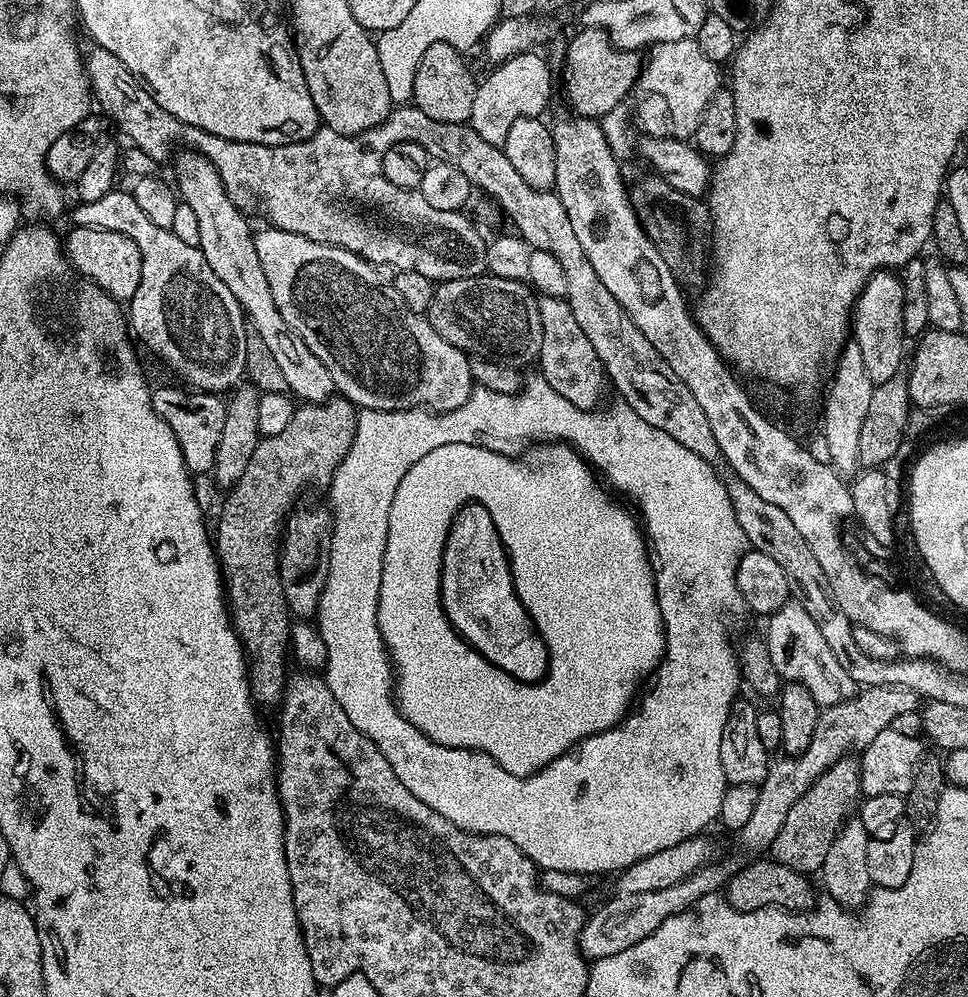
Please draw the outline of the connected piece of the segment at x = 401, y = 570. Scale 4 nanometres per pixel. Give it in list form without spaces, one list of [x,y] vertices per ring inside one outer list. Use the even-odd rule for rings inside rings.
[[[466,444],[464,450],[464,466],[460,466],[460,458],[454,462],[454,458],[446,460],[444,466],[438,466],[438,478],[432,484],[440,484],[440,480],[446,478],[446,486],[442,488],[408,488],[410,490],[410,500],[406,500],[406,494],[394,490],[394,502],[390,506],[390,526],[386,534],[386,554],[384,561],[390,562],[390,572],[396,562],[396,572],[390,576],[382,576],[382,586],[378,590],[378,630],[382,634],[384,644],[388,648],[388,656],[392,660],[394,669],[394,696],[398,701],[400,713],[404,715],[417,728],[422,730],[424,735],[438,742],[442,746],[451,748],[473,748],[475,752],[485,752],[502,770],[506,770],[515,776],[530,776],[533,772],[554,762],[562,754],[566,754],[571,748],[576,747],[581,740],[588,736],[593,736],[599,732],[605,732],[606,729],[612,728],[615,724],[620,723],[629,711],[628,703],[637,695],[636,687],[640,684],[643,676],[651,677],[655,673],[660,659],[656,650],[654,650],[654,632],[652,632],[652,620],[654,610],[646,610],[646,596],[634,596],[634,578],[632,578],[632,566],[628,560],[622,560],[618,546],[608,544],[608,510],[598,510],[596,504],[596,494],[548,494],[548,478],[532,478],[532,466],[530,458],[524,455],[517,458],[515,456],[503,456],[494,450],[482,450],[482,446],[470,446]],[[484,480],[488,480],[488,502],[490,502],[490,492],[492,492],[492,502],[494,502],[494,518],[498,526],[502,526],[502,536],[506,544],[512,548],[512,558],[514,558],[514,568],[516,568],[516,578],[518,578],[518,598],[522,600],[526,614],[534,616],[552,648],[552,672],[550,678],[544,686],[538,688],[526,688],[508,676],[504,676],[500,670],[496,670],[492,664],[484,662],[478,654],[470,652],[464,642],[456,640],[456,636],[450,632],[450,626],[446,624],[448,608],[446,608],[446,586],[442,582],[446,574],[446,562],[448,562],[448,544],[452,538],[452,528],[454,528],[454,512],[458,504],[474,494],[474,490],[482,490]]]

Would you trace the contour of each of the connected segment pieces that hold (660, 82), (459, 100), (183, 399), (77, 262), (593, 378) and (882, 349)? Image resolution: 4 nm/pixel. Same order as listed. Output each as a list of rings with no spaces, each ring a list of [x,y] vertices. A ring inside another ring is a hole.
[[[699,39],[679,40],[655,45],[652,57],[647,57],[646,67],[641,71],[639,83],[645,93],[662,94],[670,102],[670,114],[674,114],[674,133],[680,138],[695,137],[698,122],[706,106],[714,98],[712,68],[716,63],[702,54]]]
[[[436,42],[422,54],[422,62],[418,62],[418,70],[414,76],[414,90],[411,103],[422,114],[434,118],[437,122],[454,122],[467,124],[471,121],[474,110],[474,94],[477,77],[472,77],[468,64],[464,61],[465,53],[446,42]]]
[[[152,388],[152,409],[166,426],[174,432],[174,438],[182,450],[182,458],[188,471],[211,473],[216,467],[218,442],[222,442],[222,426],[226,422],[226,404],[215,392],[186,390],[180,388]]]
[[[79,226],[71,229],[68,240],[66,236],[66,260],[73,264],[79,275],[85,281],[97,284],[107,296],[117,302],[127,302],[134,298],[134,290],[138,290],[138,282],[142,282],[142,256],[138,246],[130,238],[126,238],[121,232],[102,230],[101,228],[82,228]]]
[[[540,296],[540,317],[542,318],[542,346],[538,357],[539,375],[544,377],[562,398],[574,402],[587,412],[601,407],[600,399],[604,391],[609,391],[610,381],[604,372],[590,338],[586,338],[586,330],[578,326],[578,318],[574,318],[574,310],[570,310],[567,299],[558,296]]]
[[[885,270],[883,272],[876,272],[871,278],[868,279],[868,284],[860,291],[860,296],[856,300],[856,306],[854,309],[854,342],[858,346],[858,350],[862,350],[862,363],[866,366],[866,374],[872,379],[873,385],[886,382],[890,378],[894,378],[901,371],[900,363],[905,363],[906,352],[904,356],[904,284],[899,280],[897,273],[892,270]]]

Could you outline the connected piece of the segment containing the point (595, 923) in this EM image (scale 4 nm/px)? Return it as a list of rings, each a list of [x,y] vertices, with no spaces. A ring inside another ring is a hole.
[[[732,856],[729,860],[717,859],[697,869],[682,881],[675,882],[665,889],[651,890],[638,894],[616,894],[613,900],[608,900],[596,913],[585,919],[580,931],[580,952],[589,961],[595,962],[610,954],[622,954],[630,946],[642,942],[658,926],[662,926],[671,916],[687,912],[692,905],[704,896],[719,893],[727,885],[728,879],[742,867],[742,860]],[[717,863],[717,864],[716,864]]]

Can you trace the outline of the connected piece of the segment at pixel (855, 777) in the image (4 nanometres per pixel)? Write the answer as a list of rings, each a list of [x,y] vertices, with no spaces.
[[[843,755],[840,760],[830,765],[791,807],[781,832],[774,838],[770,849],[771,859],[795,872],[819,873],[826,862],[826,853],[829,852],[830,846],[834,846],[834,838],[840,825],[845,824],[857,811],[861,796],[860,761],[851,755]]]

